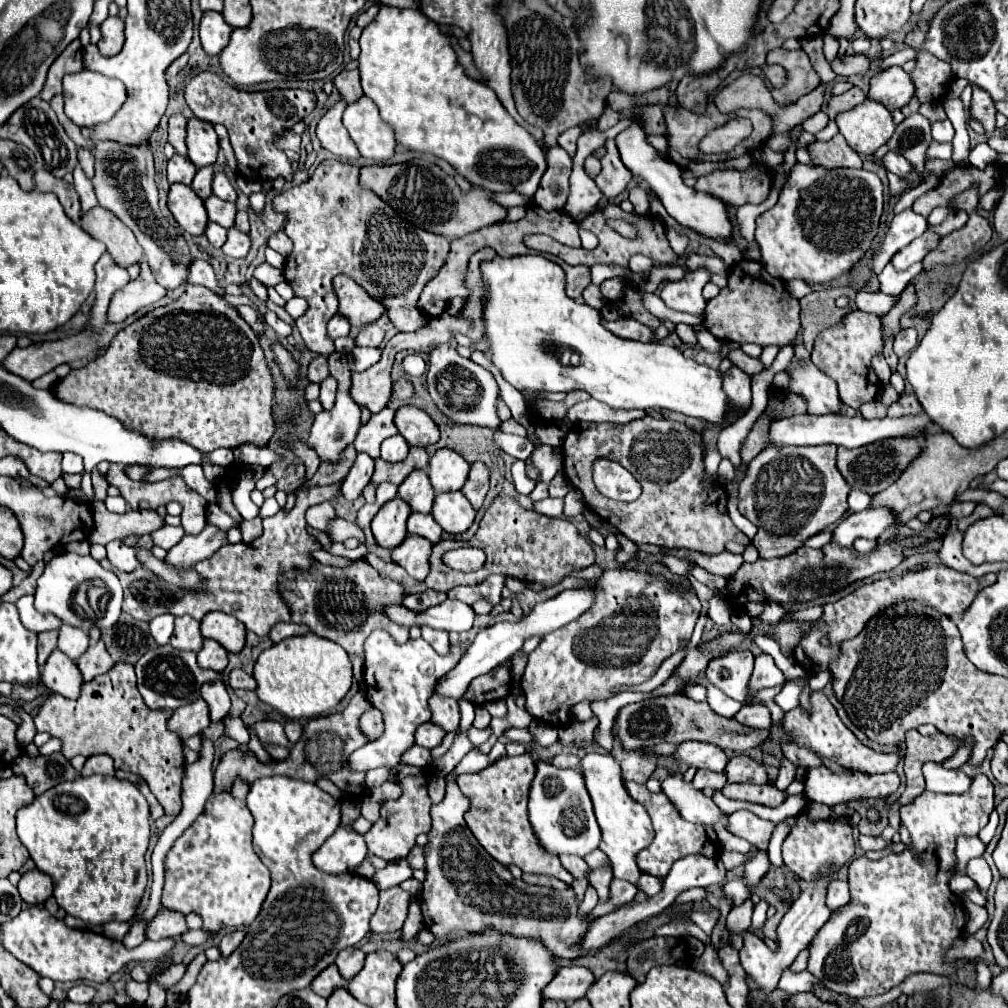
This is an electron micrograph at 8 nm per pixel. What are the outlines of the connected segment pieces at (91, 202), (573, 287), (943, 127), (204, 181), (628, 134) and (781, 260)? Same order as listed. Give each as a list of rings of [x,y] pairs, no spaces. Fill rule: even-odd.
[[[78,164],[76,170],[74,170],[74,188],[76,188],[78,196],[80,196],[80,202],[82,202],[82,210],[84,210],[84,212],[88,212],[90,208],[98,206],[98,198],[96,198],[96,194],[94,194],[92,180],[84,174],[84,170],[82,170],[80,164]]]
[[[562,266],[566,274],[566,294],[576,302],[582,302],[582,290],[590,284],[590,268],[588,266]]]
[[[942,120],[942,122],[934,122],[932,124],[932,138],[938,142],[952,142],[954,138],[954,126],[950,120]]]
[[[206,166],[206,168],[200,168],[196,172],[196,178],[192,182],[192,190],[202,198],[206,200],[210,194],[212,194],[212,178],[214,178],[214,168],[212,166]]]
[[[632,120],[632,126],[616,136],[616,144],[618,144],[620,158],[622,158],[624,166],[634,176],[640,176],[658,194],[666,212],[680,226],[690,228],[690,230],[694,230],[706,238],[712,238],[712,240],[724,240],[724,242],[732,240],[732,222],[728,218],[726,204],[712,194],[698,194],[694,188],[688,188],[680,178],[680,168],[672,162],[666,162],[666,158],[656,154],[656,150],[646,142],[646,132],[638,120]]]
[[[796,162],[778,204],[756,218],[756,238],[762,246],[766,272],[784,282],[802,278],[826,284],[848,272],[868,250],[882,216],[882,184],[866,170],[824,170]]]

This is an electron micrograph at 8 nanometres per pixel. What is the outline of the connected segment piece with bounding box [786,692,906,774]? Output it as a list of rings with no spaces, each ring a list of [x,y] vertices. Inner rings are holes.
[[[812,692],[810,704],[812,704],[810,714],[806,714],[798,708],[794,708],[786,714],[786,730],[792,734],[792,742],[796,742],[798,746],[810,748],[810,750],[818,752],[822,758],[826,758],[830,762],[836,762],[840,766],[856,768],[856,770],[862,770],[862,772],[868,772],[868,774],[892,772],[898,766],[898,762],[904,758],[906,744],[900,744],[896,752],[888,752],[888,754],[886,752],[876,752],[876,750],[864,746],[854,736],[854,732],[848,726],[844,726],[844,722],[836,714],[836,708],[828,702],[828,698],[822,692]]]

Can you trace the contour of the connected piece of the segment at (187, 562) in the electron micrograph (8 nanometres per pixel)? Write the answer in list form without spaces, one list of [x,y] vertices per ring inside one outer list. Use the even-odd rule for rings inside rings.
[[[206,524],[202,534],[184,536],[174,548],[170,548],[166,562],[176,568],[194,568],[196,562],[210,558],[222,544],[226,544],[226,530]]]

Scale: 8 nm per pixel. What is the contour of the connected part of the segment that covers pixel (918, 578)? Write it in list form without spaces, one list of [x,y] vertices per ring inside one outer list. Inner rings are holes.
[[[932,566],[932,568],[920,570],[920,572],[908,572],[908,574],[902,574],[902,576],[876,580],[872,584],[860,586],[858,590],[854,590],[852,594],[844,596],[842,600],[838,600],[834,604],[826,604],[822,618],[818,618],[820,622],[824,622],[824,626],[816,626],[816,630],[812,630],[812,634],[804,634],[804,638],[800,640],[802,650],[804,650],[806,658],[812,662],[812,672],[828,670],[828,660],[832,656],[836,656],[838,650],[840,650],[838,644],[842,640],[858,636],[862,632],[862,628],[866,626],[866,622],[872,616],[876,616],[880,610],[910,598],[910,600],[924,600],[932,608],[940,610],[942,614],[946,614],[950,618],[956,618],[972,604],[978,590],[982,590],[982,588],[994,584],[994,582],[996,582],[996,574],[986,574],[982,578],[974,578],[974,576],[944,568],[944,566]],[[824,636],[828,636],[832,640],[832,646],[828,646],[828,648],[820,646],[820,638],[824,638]]]

